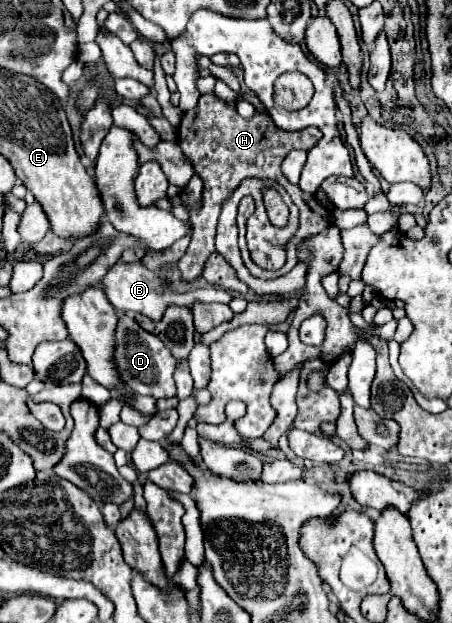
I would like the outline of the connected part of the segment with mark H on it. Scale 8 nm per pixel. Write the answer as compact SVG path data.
M214 93L201 95L198 106L194 110L184 112L180 128L178 128L178 144L184 152L184 156L190 160L190 164L196 168L198 176L204 180L200 208L190 210L192 242L190 242L186 254L178 262L178 268L184 276L184 280L190 282L200 276L206 256L214 250L216 216L220 216L220 204L224 202L224 196L228 196L228 192L232 192L232 188L236 188L236 184L240 184L240 180L250 178L250 176L276 180L278 184L282 184L286 188L292 202L300 208L300 228L298 228L296 236L290 240L288 260L278 272L284 274L284 272L292 270L292 264L294 264L292 252L298 250L298 244L304 238L314 236L330 226L330 212L324 206L320 206L320 202L316 200L314 194L300 192L298 186L290 184L284 178L284 174L280 172L280 164L290 150L294 150L294 148L310 150L320 140L320 136L322 136L322 132L318 128L306 128L300 132L284 132L284 130L276 128L276 124L272 122L272 118L268 114L262 114L262 112L256 112L254 118L246 120L236 112L234 104L224 102Z

